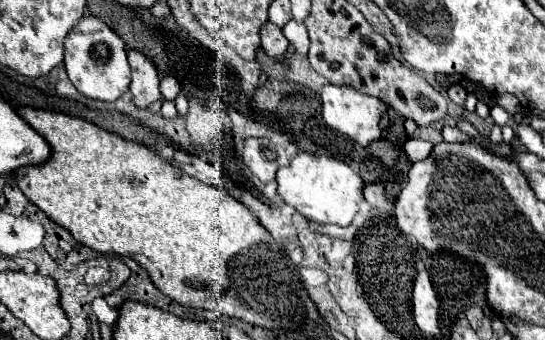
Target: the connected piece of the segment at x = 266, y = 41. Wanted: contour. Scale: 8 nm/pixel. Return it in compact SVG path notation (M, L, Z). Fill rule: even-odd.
M265 23L261 29L261 45L269 57L281 59L287 53L289 41L285 39L285 35L281 33L281 29L277 25Z

